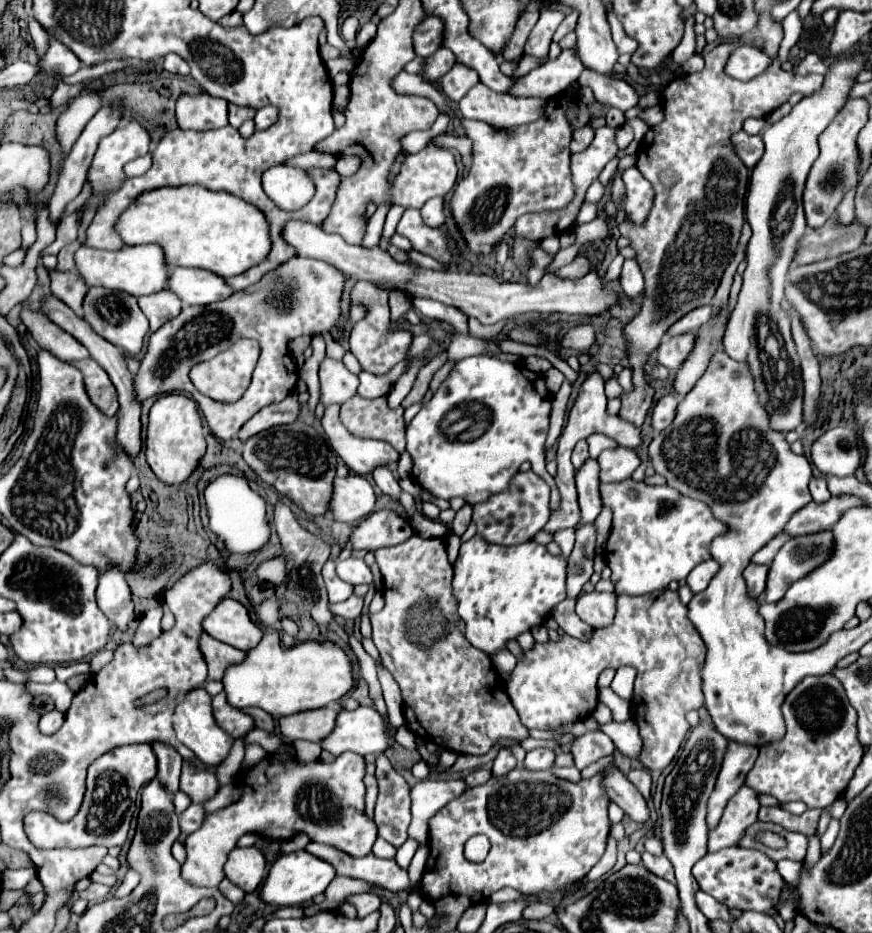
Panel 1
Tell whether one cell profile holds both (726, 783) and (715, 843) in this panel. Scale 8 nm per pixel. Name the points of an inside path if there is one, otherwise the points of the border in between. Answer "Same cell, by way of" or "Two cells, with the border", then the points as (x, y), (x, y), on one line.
Two cells, with the border (710, 831), (717, 828), (727, 804), (745, 785)

